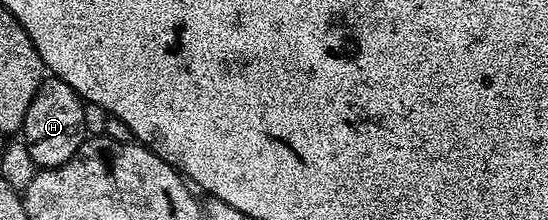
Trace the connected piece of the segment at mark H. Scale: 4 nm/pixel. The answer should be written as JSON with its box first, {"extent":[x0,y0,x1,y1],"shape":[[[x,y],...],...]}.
{"extent":[22,78,85,169],"shape":[[[46,78],[40,84],[39,90],[32,95],[30,110],[26,110],[22,129],[22,139],[37,169],[62,166],[84,143],[84,105],[85,101],[66,82]]]}

